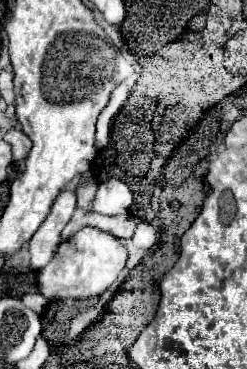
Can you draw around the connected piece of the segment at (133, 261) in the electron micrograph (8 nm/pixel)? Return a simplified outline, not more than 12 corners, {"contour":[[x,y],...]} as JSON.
{"contour":[[84,227],[38,273],[48,299],[102,295],[148,251]]}

